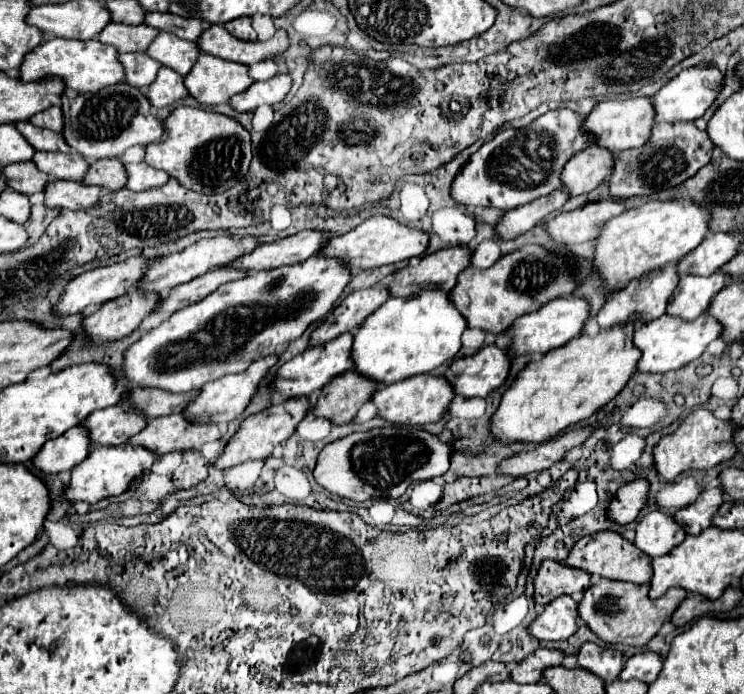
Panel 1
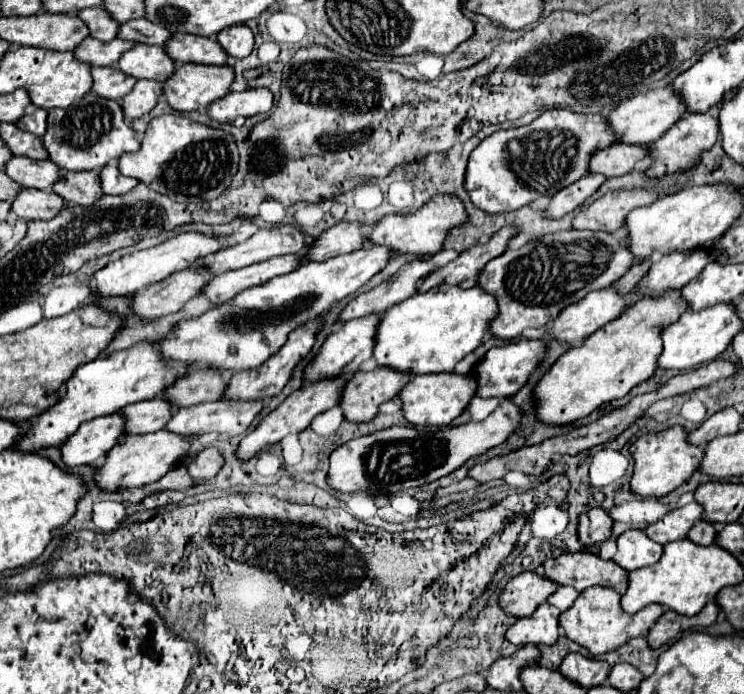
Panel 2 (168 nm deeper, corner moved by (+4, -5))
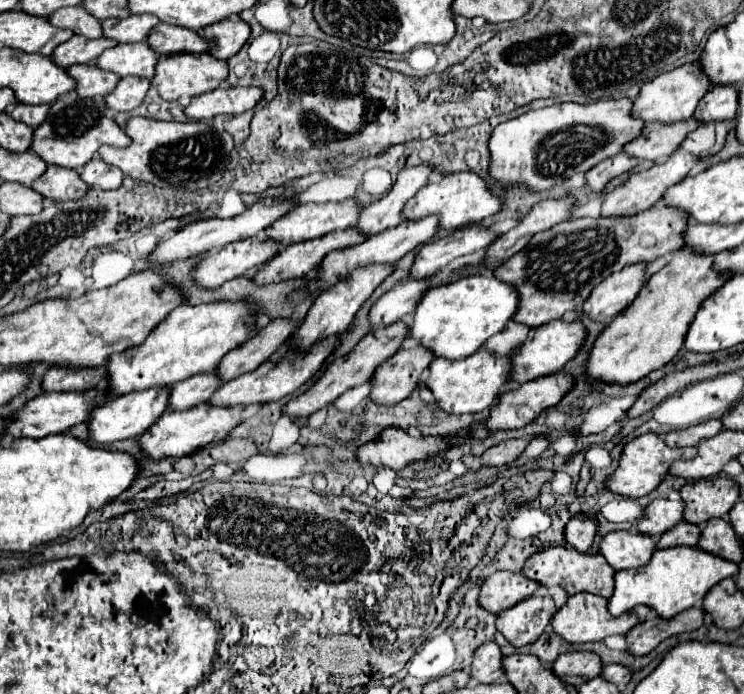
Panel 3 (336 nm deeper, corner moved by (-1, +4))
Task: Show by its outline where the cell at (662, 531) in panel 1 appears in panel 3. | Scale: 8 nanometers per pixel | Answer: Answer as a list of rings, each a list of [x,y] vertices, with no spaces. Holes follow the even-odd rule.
[[[612,531],[600,541],[600,553],[608,559],[608,563],[620,569],[636,569],[646,565],[656,551],[656,541],[650,535],[636,531]]]

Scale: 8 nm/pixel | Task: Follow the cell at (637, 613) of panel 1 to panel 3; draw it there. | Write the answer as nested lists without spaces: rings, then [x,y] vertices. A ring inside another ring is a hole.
[[[576,593],[572,595],[566,605],[562,609],[558,609],[550,621],[550,625],[554,627],[554,631],[564,637],[570,643],[590,643],[590,641],[604,641],[608,635],[620,635],[620,633],[628,633],[636,623],[642,623],[648,615],[648,607],[640,605],[620,617],[614,617],[608,611],[608,599],[604,597],[596,597],[592,593]]]

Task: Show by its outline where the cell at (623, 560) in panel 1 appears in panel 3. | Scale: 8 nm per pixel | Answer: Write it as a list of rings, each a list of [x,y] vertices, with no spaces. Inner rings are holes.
[[[550,547],[540,553],[534,553],[526,565],[524,565],[524,575],[538,581],[544,587],[554,587],[554,585],[564,585],[564,589],[574,595],[580,591],[590,591],[600,597],[612,597],[614,593],[614,569],[608,565],[608,561],[598,553],[580,553],[572,547]]]

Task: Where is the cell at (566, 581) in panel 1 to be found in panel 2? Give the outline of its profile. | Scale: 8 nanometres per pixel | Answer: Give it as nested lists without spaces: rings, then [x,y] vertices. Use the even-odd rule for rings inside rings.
[[[523,572],[511,578],[499,594],[499,606],[509,616],[529,616],[557,590],[555,582],[535,572]]]

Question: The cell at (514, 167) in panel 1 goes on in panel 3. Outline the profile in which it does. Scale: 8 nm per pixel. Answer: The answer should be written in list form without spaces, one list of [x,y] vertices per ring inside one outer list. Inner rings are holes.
[[[610,99],[590,105],[556,103],[528,111],[516,119],[500,123],[488,141],[488,175],[502,187],[524,185],[538,193],[558,185],[576,173],[586,173],[600,161],[622,151],[622,145],[640,135],[644,121],[632,117],[630,99]]]

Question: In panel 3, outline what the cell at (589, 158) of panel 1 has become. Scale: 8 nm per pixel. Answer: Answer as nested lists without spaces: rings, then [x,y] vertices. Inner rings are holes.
[[[696,119],[678,121],[672,125],[660,125],[660,123],[646,125],[634,141],[624,145],[624,153],[638,159],[664,161],[686,139],[686,135],[694,131],[698,125],[702,123],[698,123]]]

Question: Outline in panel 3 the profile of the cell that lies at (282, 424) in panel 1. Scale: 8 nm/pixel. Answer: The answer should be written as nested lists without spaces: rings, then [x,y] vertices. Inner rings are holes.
[[[398,321],[396,325],[390,325],[388,329],[378,329],[376,333],[368,333],[366,337],[362,337],[362,341],[344,357],[338,357],[334,359],[326,371],[320,375],[320,379],[310,387],[306,389],[304,393],[300,393],[298,397],[294,397],[292,401],[288,401],[282,409],[282,415],[286,417],[292,417],[292,419],[298,419],[298,417],[308,417],[312,415],[314,411],[322,409],[322,407],[328,407],[336,397],[340,397],[342,393],[346,393],[348,389],[354,389],[366,381],[370,381],[376,365],[380,365],[384,359],[392,357],[400,343],[404,341],[404,329],[408,329],[402,321]]]

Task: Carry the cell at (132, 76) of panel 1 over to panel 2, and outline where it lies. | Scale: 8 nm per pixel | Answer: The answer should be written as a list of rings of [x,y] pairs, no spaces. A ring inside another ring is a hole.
[[[93,66],[91,76],[93,76],[91,92],[95,92],[95,96],[111,98],[117,102],[119,102],[119,98],[129,94],[131,86],[137,82],[135,78],[131,78],[127,74],[121,74],[117,68],[107,68],[107,66],[105,68]]]

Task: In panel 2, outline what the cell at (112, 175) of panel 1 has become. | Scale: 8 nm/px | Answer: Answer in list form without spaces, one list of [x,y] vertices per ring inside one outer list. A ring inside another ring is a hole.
[[[61,170],[59,180],[51,186],[51,190],[65,200],[65,204],[75,206],[91,206],[91,202],[99,200],[101,184],[97,172],[69,172]]]

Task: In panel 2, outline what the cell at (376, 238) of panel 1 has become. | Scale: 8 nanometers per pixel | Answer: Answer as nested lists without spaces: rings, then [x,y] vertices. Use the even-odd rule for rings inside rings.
[[[435,196],[431,202],[423,204],[411,214],[391,214],[379,220],[369,234],[369,244],[383,244],[395,254],[415,254],[415,256],[433,256],[443,248],[445,238],[453,228],[459,228],[469,222],[465,206],[455,196]]]

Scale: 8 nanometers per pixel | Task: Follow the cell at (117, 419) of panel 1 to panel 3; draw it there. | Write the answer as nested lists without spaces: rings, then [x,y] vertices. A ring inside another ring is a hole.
[[[202,373],[202,375],[190,377],[188,381],[180,381],[172,385],[168,393],[168,409],[172,411],[192,409],[204,403],[220,385],[222,381],[218,379],[216,373]]]

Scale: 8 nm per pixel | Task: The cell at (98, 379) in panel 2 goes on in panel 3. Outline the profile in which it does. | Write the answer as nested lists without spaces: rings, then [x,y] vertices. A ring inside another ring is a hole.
[[[204,303],[196,307],[176,307],[164,321],[160,321],[150,335],[130,349],[112,353],[106,363],[106,379],[98,387],[104,389],[106,401],[132,391],[150,387],[168,387],[198,373],[214,371],[220,359],[254,333],[254,319],[248,315],[252,303]]]

